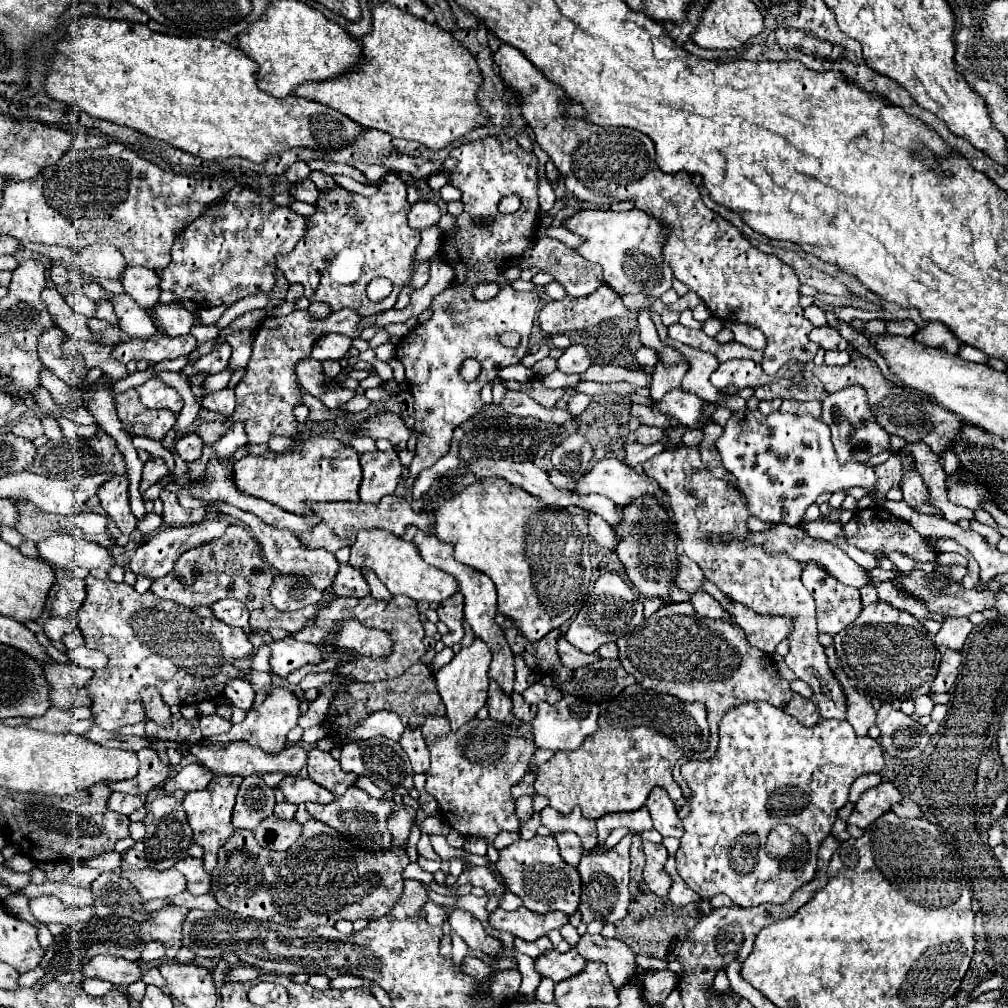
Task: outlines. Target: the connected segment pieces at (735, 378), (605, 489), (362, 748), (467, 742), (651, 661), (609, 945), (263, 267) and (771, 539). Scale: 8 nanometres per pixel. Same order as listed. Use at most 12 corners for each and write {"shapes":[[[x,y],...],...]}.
{"shapes":[[[752,360],[722,363],[710,377],[716,389],[756,389],[769,383]],[[618,459],[598,461],[576,483],[580,495],[604,495],[626,507],[660,485]],[[374,737],[344,745],[344,771],[382,791],[406,787],[414,771],[398,741]],[[420,727],[426,791],[464,837],[520,831],[510,787],[536,751],[510,729]],[[662,607],[616,645],[644,689],[718,721],[766,701],[804,727],[816,705],[736,623]],[[586,933],[576,951],[602,961],[616,989],[636,981],[632,949]],[[242,185],[175,239],[160,289],[198,309],[274,287],[306,219]],[[800,525],[748,533],[744,547],[816,563],[848,587],[870,583],[864,567],[840,547]]]}

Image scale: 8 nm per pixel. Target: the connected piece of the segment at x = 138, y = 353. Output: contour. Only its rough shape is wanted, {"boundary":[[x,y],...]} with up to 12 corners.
{"boundary":[[194,335],[148,341],[130,339],[114,347],[112,357],[158,363],[178,359],[196,347]]}

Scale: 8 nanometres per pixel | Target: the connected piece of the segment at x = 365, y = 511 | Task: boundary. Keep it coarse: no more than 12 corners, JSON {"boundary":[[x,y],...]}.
{"boundary":[[400,495],[380,503],[314,503],[322,523],[298,539],[336,553],[358,531],[408,525],[432,533],[430,509],[418,513]]}

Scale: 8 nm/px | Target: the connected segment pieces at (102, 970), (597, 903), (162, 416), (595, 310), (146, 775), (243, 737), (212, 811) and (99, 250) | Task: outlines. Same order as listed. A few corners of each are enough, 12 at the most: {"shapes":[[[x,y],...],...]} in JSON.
{"shapes":[[[96,955],[80,969],[82,981],[126,987],[142,979],[134,961]],[[632,834],[578,863],[582,921],[614,923],[630,904]],[[134,389],[116,395],[130,435],[162,441],[174,427],[168,409],[144,407]],[[602,285],[588,297],[550,301],[538,317],[546,335],[622,317],[620,295]],[[154,749],[138,753],[140,771],[130,781],[110,781],[112,791],[144,795],[170,777]],[[272,687],[232,731],[198,743],[246,741],[278,753],[298,725],[300,699]],[[214,775],[184,799],[204,869],[232,835],[242,777]],[[88,245],[74,261],[94,279],[118,281],[126,261],[114,245]]]}

